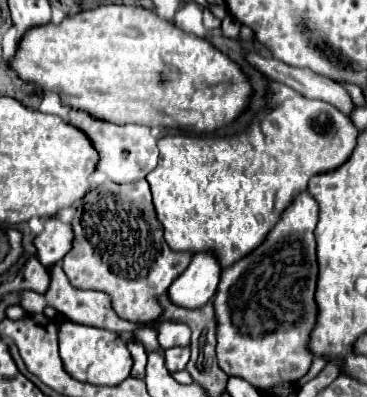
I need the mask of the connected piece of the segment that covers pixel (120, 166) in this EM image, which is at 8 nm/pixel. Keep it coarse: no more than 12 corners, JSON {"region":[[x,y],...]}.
{"region":[[70,109],[100,153],[89,177],[136,183],[158,165],[144,125],[116,125]]}

